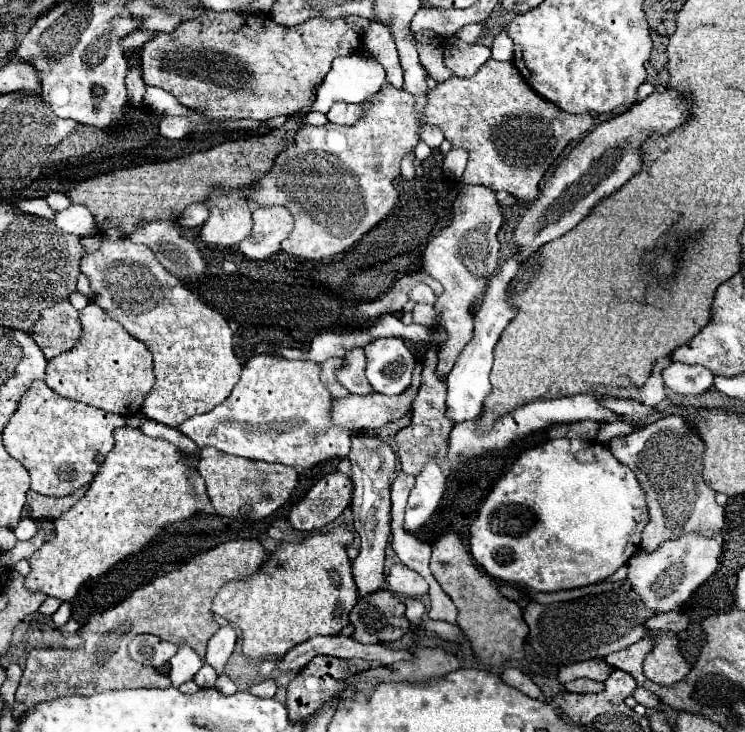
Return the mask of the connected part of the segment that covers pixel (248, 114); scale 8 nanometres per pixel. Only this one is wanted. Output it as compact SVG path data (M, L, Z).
M206 10L202 16L198 16L198 18L194 18L194 20L182 22L174 32L156 34L152 40L148 40L148 42L142 46L142 78L144 78L144 84L146 84L146 86L158 86L158 88L162 88L162 90L174 94L184 106L194 108L194 110L200 110L202 114L206 114L206 116L212 118L212 120L222 120L222 118L268 120L268 118L274 118L274 116L292 116L292 114L296 114L296 112L308 110L308 108L312 106L312 102L316 100L314 88L320 86L320 82L322 82L324 76L328 74L332 60L334 60L336 56L342 56L342 54L352 54L352 52L356 52L356 50L360 50L360 48L362 48L362 36L360 36L358 32L354 32L352 28L348 28L342 18L338 18L338 20L314 18L314 20L306 20L304 24L286 28L286 26L276 24L268 14L242 18L240 14L234 14L234 12L212 12L212 10Z

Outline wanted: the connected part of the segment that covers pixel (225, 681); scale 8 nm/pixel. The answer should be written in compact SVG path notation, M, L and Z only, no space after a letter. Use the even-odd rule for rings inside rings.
M220 674L218 680L216 680L216 690L220 690L222 694L234 694L236 692L236 684L226 674Z

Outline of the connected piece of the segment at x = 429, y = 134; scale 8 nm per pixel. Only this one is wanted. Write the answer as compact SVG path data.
M422 124L420 130L420 138L430 146L430 148L438 148L444 142L444 134L437 126Z

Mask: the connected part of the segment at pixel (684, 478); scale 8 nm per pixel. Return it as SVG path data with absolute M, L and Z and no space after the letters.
M664 416L630 436L612 438L610 452L634 470L646 492L650 522L642 532L642 550L656 550L664 540L686 532L712 536L724 526L724 508L716 502L716 490L702 476L704 442L686 416Z

